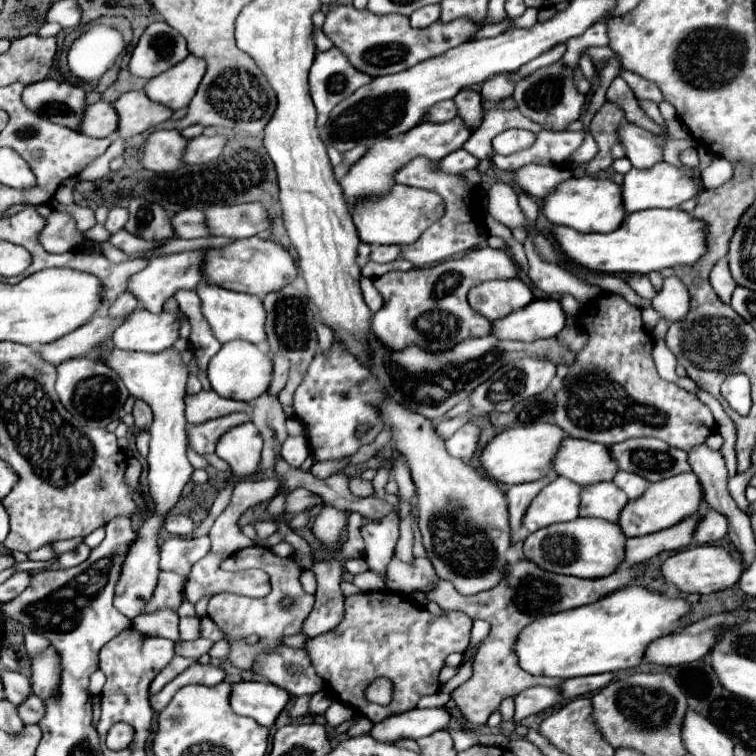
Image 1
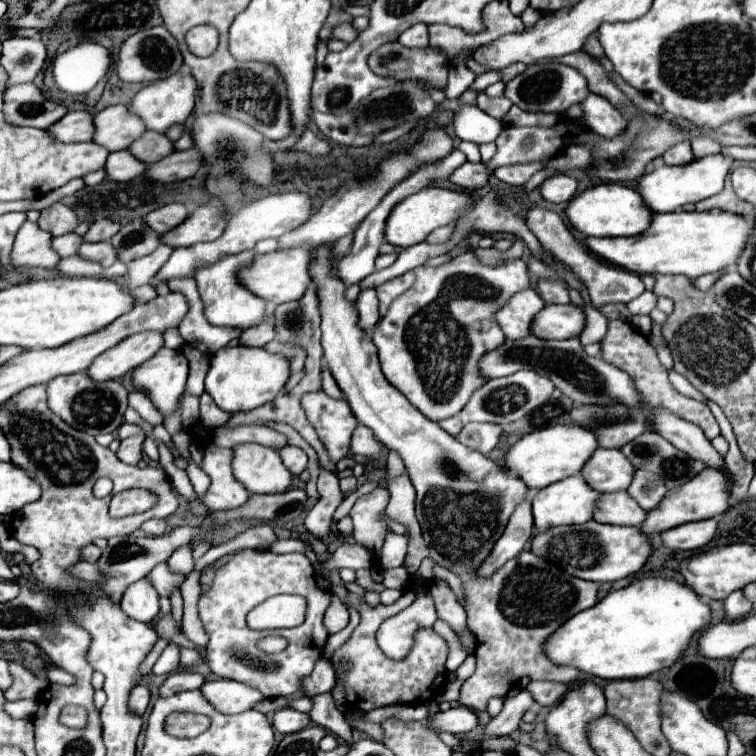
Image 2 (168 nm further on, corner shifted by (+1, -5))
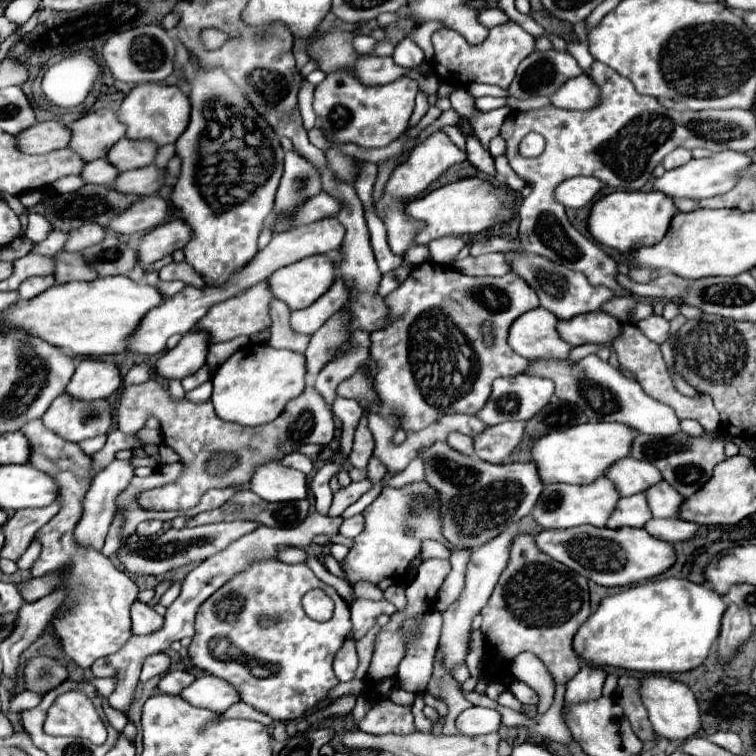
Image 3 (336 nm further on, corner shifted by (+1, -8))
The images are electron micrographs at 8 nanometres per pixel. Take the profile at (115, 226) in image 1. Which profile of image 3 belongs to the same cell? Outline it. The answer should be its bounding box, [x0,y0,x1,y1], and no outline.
[63,223,105,253]

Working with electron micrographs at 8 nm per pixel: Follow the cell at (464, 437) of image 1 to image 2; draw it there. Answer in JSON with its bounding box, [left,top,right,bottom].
[455,424,501,454]

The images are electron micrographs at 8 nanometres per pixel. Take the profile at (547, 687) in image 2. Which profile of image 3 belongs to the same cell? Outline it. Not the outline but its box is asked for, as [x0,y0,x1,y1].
[509,681,539,705]

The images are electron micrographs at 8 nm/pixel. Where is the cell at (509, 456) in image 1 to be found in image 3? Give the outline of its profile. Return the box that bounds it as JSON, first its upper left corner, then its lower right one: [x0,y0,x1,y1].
[531,423,637,485]

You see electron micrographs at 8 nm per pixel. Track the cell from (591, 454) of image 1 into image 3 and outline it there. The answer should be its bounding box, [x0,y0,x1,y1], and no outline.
[607,457,663,497]

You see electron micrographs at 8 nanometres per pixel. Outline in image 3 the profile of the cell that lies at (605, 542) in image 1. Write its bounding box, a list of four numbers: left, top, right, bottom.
[537,525,675,587]

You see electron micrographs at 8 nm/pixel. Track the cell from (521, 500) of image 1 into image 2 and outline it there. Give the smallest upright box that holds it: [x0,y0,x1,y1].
[477,494,533,576]

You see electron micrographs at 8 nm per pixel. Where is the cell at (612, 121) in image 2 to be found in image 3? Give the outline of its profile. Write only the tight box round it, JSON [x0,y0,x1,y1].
[551,73,599,109]

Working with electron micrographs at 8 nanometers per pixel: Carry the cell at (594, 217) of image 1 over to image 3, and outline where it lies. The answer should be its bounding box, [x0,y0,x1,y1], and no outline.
[589,191,677,255]

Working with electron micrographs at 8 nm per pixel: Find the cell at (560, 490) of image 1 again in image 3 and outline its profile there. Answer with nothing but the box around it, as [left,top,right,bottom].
[533,477,621,529]

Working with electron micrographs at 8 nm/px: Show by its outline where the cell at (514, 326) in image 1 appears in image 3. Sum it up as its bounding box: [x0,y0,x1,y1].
[559,311,623,347]

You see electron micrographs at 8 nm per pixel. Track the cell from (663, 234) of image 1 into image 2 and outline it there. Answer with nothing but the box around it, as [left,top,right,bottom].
[585,210,753,278]

